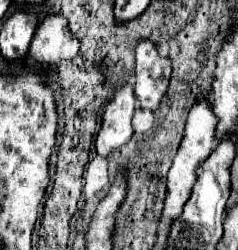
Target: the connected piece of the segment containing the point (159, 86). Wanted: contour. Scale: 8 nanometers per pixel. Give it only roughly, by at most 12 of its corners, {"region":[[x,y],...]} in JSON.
{"region":[[155,43],[135,47],[135,95],[155,111],[169,87],[171,61]]}

